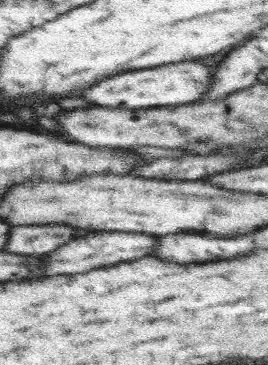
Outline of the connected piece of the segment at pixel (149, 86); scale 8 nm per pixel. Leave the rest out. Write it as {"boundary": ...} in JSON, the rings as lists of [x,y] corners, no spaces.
{"boundary":[[[182,61],[117,74],[112,78],[102,80],[102,82],[96,82],[88,90],[82,90],[79,97],[94,105],[114,109],[152,109],[180,106],[198,101],[200,96],[209,89],[212,79],[213,72],[202,61]]]}

